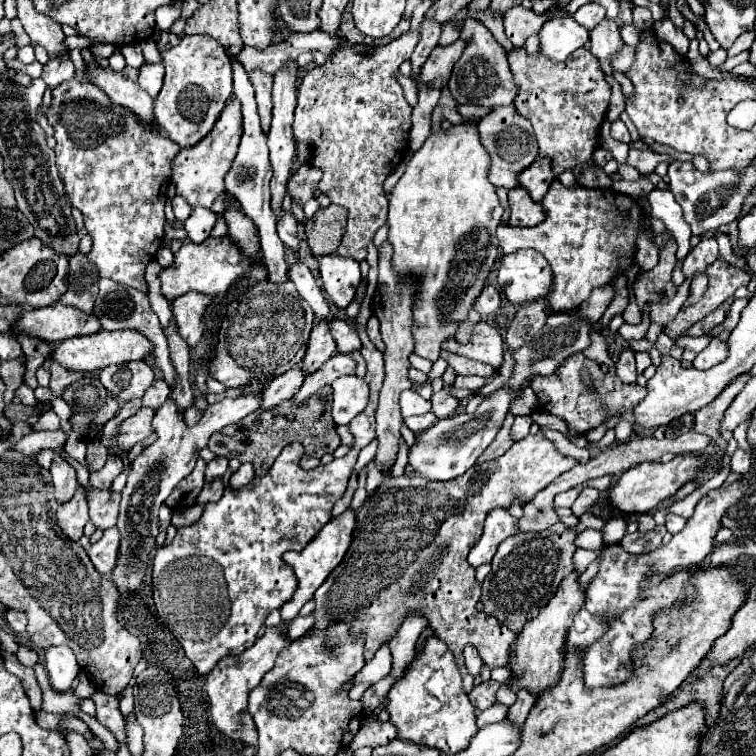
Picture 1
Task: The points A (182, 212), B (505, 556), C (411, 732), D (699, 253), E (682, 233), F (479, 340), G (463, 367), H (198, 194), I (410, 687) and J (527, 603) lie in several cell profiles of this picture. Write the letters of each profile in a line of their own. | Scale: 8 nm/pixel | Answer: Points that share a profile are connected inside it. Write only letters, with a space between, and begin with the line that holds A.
A
B J
C I
D
E
F
G
H

